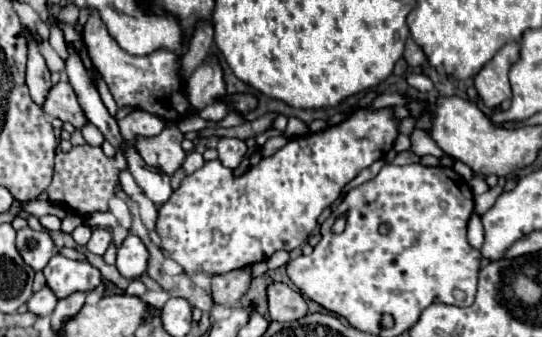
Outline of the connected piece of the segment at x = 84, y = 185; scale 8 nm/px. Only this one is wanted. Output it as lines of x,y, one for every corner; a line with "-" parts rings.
89,144
75,146
71,152
57,150
53,182
47,188
49,200
61,202
71,212
77,212
81,216
89,216
91,212
97,212
97,210
109,210
107,202
111,196
115,196
115,190
119,184
119,170
123,168
127,168
123,152
117,152
115,158
107,158
101,148
93,148

